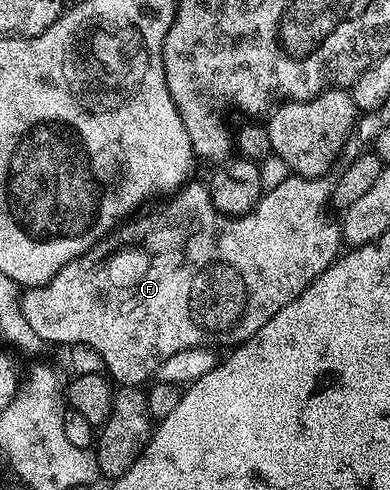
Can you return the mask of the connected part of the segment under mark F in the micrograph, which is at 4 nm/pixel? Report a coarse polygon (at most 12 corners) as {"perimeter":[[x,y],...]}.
{"perimeter":[[326,178],[248,215],[188,182],[22,292],[146,384],[244,343],[339,258]]}

